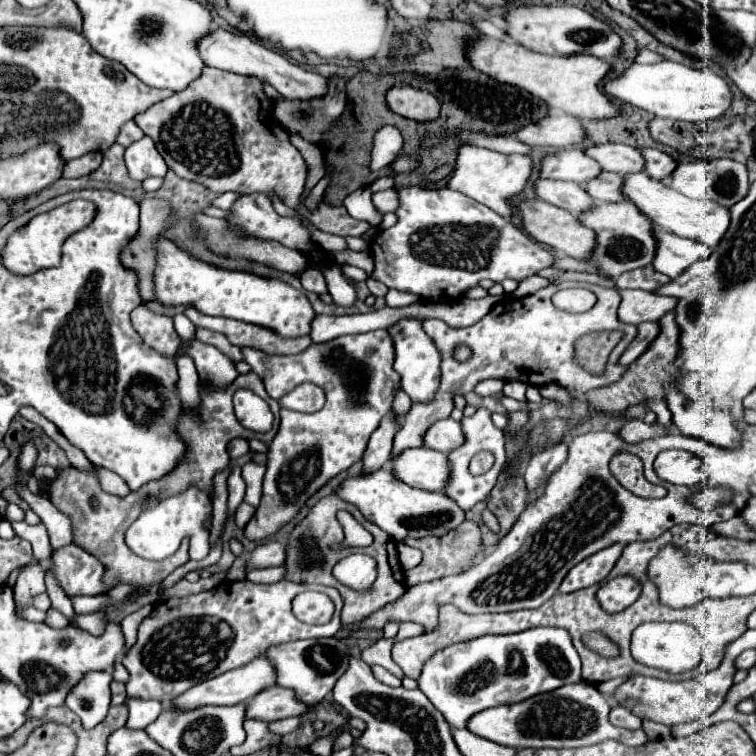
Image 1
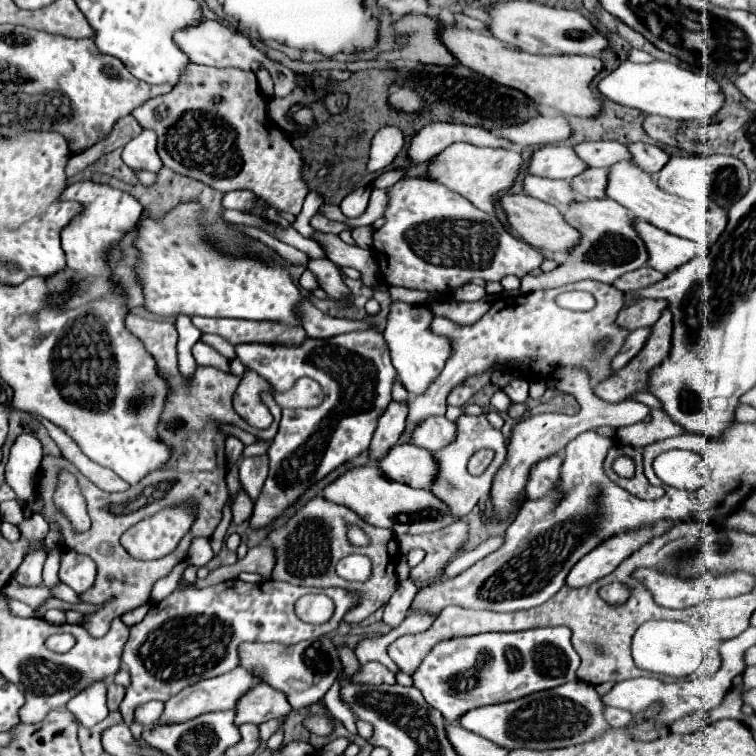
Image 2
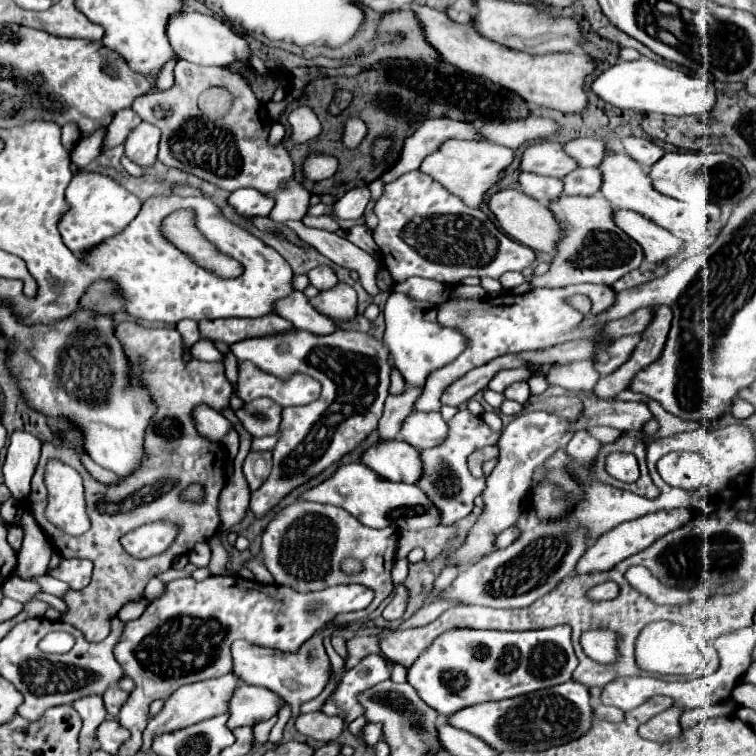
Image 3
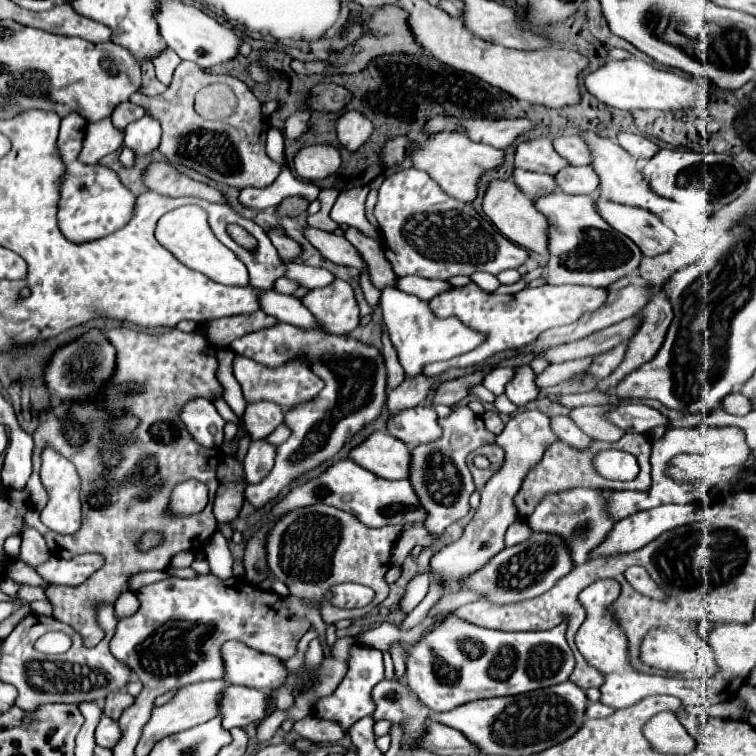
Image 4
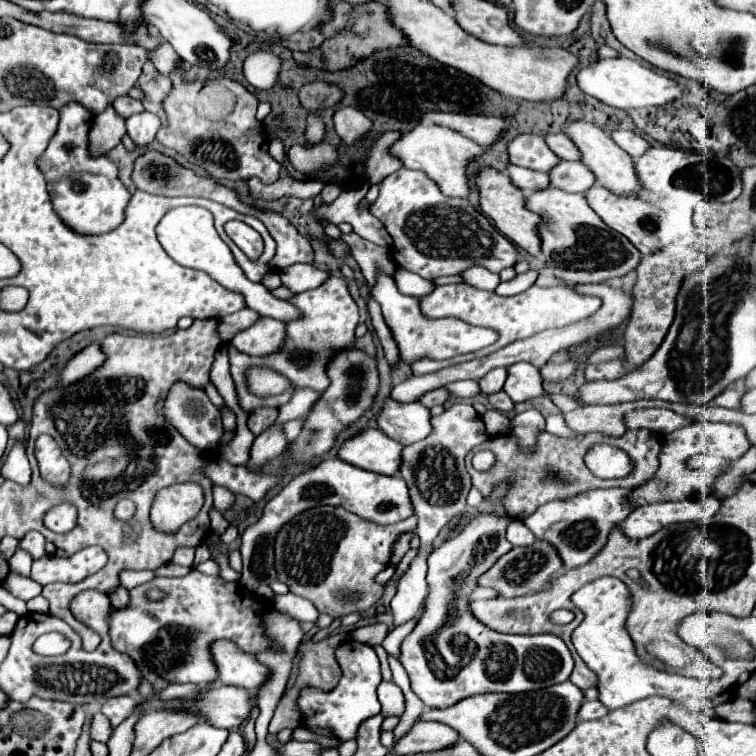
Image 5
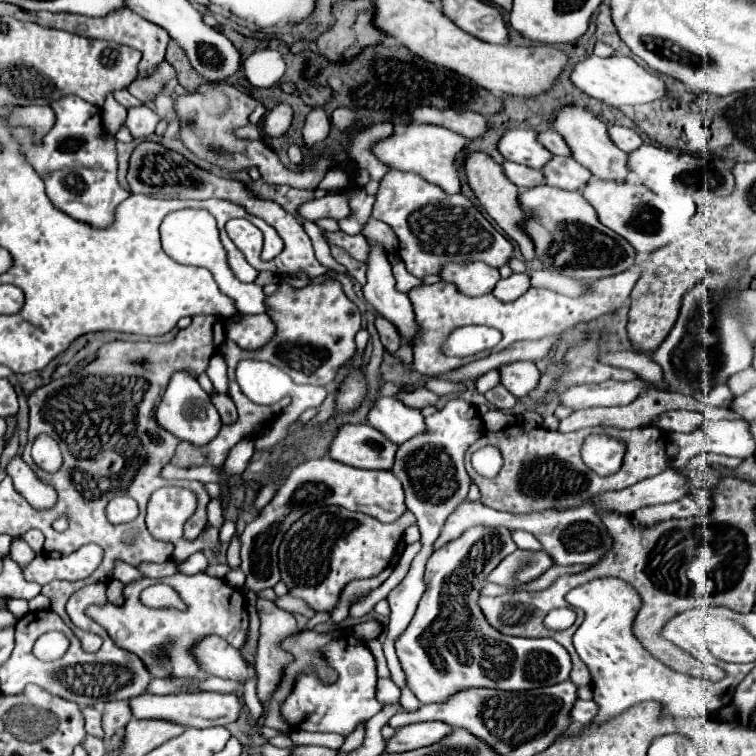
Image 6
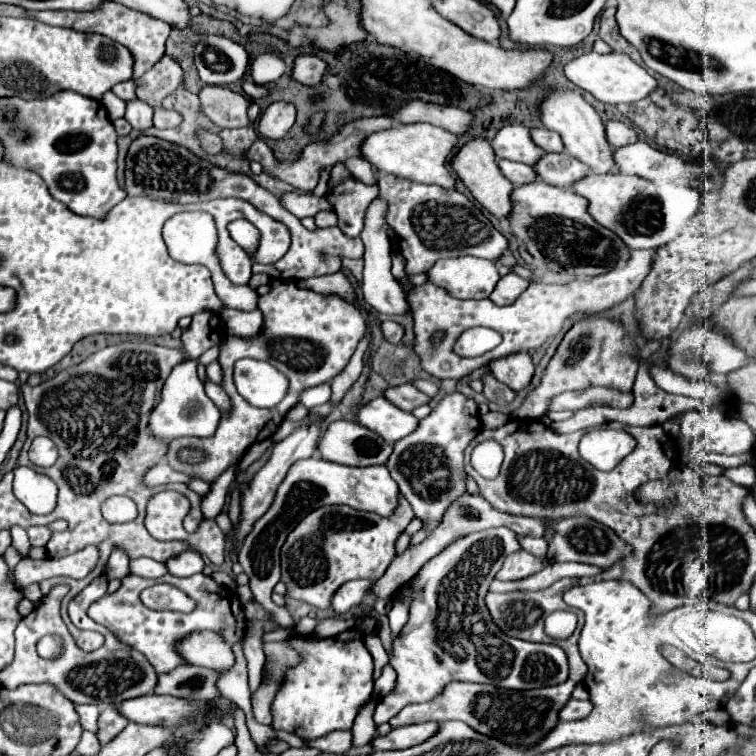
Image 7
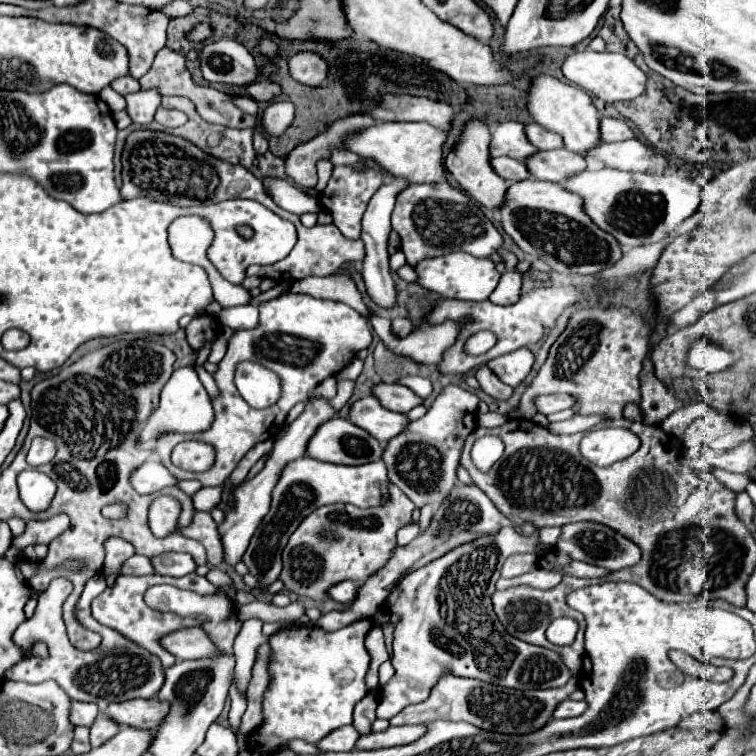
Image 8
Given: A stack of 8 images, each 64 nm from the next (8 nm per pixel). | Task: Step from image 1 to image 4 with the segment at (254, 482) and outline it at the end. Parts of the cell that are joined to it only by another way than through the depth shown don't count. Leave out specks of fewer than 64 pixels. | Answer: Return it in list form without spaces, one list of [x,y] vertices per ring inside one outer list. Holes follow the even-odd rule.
[[[264,438],[250,442],[248,454],[244,458],[244,472],[246,472],[248,480],[260,482],[264,476],[268,476],[268,472],[274,466],[276,450],[278,450],[278,446],[266,442]]]

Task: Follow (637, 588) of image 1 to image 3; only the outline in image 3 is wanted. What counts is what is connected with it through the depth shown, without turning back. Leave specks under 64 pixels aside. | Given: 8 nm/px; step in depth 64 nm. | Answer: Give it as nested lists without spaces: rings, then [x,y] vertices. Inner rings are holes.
[[[604,582],[604,584],[598,584],[592,590],[588,590],[588,598],[592,602],[602,602],[602,600],[616,598],[618,592],[620,592],[620,588],[618,588],[616,582]]]

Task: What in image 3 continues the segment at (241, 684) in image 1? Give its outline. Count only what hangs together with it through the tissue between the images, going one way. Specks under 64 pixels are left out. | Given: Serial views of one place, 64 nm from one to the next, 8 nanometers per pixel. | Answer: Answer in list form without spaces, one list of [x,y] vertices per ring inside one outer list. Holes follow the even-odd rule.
[[[220,676],[216,680],[204,680],[204,682],[196,682],[196,684],[186,684],[182,688],[178,688],[164,704],[164,708],[150,718],[146,730],[144,730],[144,742],[142,742],[142,752],[150,750],[152,746],[152,740],[154,736],[160,736],[160,734],[166,734],[166,732],[176,732],[176,730],[182,730],[186,726],[192,726],[192,724],[198,724],[202,720],[208,720],[208,718],[214,718],[214,716],[220,716],[226,712],[228,708],[228,700],[234,692],[234,688],[238,686],[240,682],[236,682],[236,676]]]

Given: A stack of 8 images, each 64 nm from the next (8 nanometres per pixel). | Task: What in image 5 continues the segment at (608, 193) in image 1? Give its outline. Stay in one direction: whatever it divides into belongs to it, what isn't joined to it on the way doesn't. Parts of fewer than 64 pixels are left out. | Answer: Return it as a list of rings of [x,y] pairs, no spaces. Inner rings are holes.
[[[560,160],[548,174],[550,186],[556,186],[564,192],[586,192],[596,182],[592,172],[582,162]]]

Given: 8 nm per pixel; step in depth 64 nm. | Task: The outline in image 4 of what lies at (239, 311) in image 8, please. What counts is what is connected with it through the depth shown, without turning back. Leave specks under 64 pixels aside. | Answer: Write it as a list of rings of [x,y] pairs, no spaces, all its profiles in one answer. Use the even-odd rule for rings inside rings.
[[[276,322],[262,330],[250,332],[242,338],[236,338],[230,344],[230,348],[236,354],[242,354],[246,358],[252,358],[268,366],[278,366],[294,356],[304,356],[310,360],[314,372],[320,374],[322,380],[326,382],[324,390],[314,400],[306,402],[296,412],[288,412],[288,416],[284,416],[284,422],[292,428],[292,436],[278,446],[276,464],[262,482],[250,484],[244,478],[242,464],[236,462],[234,458],[224,458],[218,464],[216,468],[218,482],[244,484],[244,496],[254,508],[260,508],[272,498],[276,498],[278,492],[294,478],[298,478],[302,472],[332,458],[354,432],[364,428],[380,414],[380,408],[386,400],[386,366],[382,352],[362,342],[356,342],[350,336],[342,338],[342,336],[316,334],[306,328],[296,328],[286,322]]]

